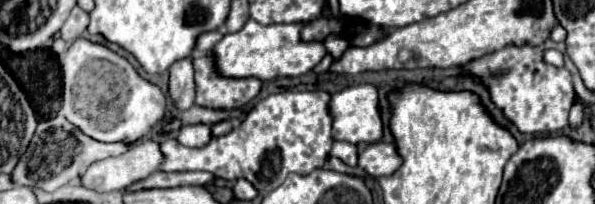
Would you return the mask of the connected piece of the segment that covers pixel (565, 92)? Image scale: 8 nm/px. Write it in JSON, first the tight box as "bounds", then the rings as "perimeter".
{"bounds":[461,44,575,134],"perimeter":[[[509,44],[509,46],[501,48],[501,50],[489,52],[489,54],[481,56],[481,58],[471,60],[469,64],[461,66],[461,76],[471,76],[471,78],[479,80],[487,88],[487,92],[491,96],[491,102],[523,134],[555,134],[555,132],[559,132],[559,130],[563,130],[567,126],[569,108],[573,104],[573,98],[575,98],[571,74],[569,74],[569,70],[565,66],[557,68],[553,64],[547,64],[543,60],[543,48],[541,46],[531,46],[531,44],[515,46],[515,44]]]}

